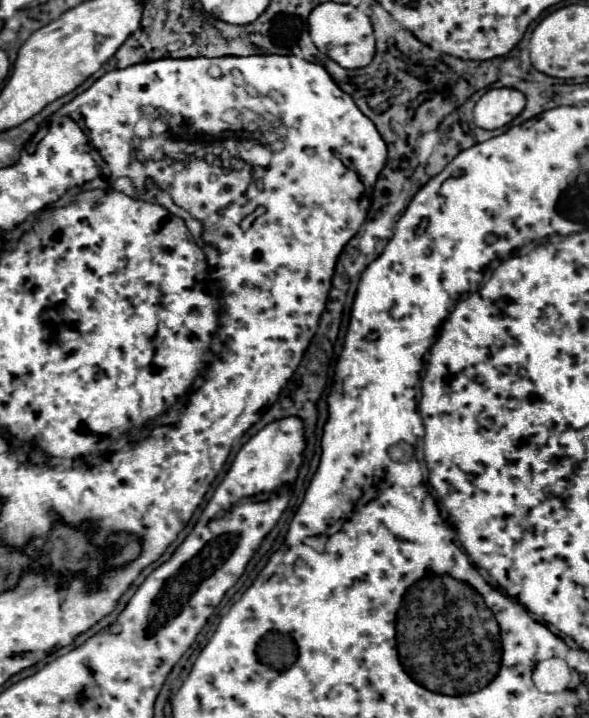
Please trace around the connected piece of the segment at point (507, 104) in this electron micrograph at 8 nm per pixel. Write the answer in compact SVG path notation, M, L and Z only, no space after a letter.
M489 89L475 105L475 125L481 129L499 129L511 123L525 107L525 95L517 89Z

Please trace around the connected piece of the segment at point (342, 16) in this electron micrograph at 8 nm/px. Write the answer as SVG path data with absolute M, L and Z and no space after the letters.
M333 1L317 5L309 15L309 35L321 53L325 53L329 59L333 59L345 69L365 67L375 55L375 37L371 21L361 9L353 5L341 5Z

